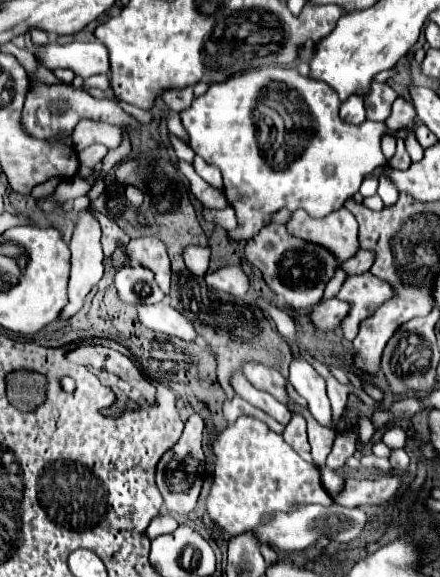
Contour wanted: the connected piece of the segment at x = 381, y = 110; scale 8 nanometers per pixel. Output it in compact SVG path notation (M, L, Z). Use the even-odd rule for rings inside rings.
M372 82L370 94L364 98L368 118L376 122L384 122L390 116L390 106L394 100L396 100L396 92L388 84Z

